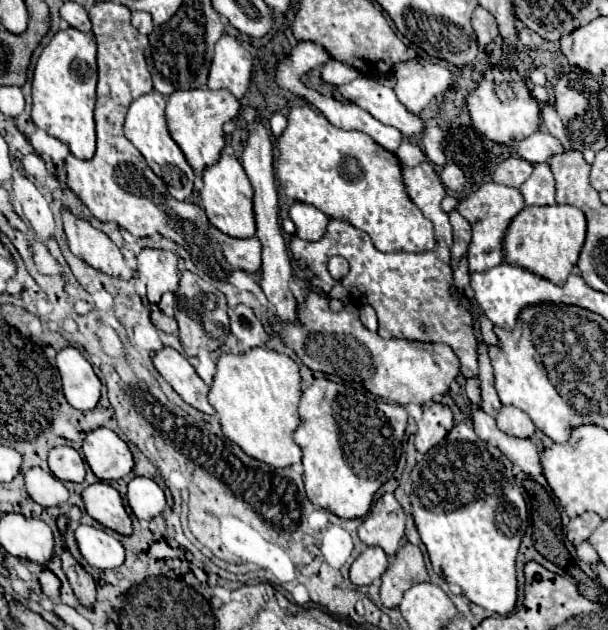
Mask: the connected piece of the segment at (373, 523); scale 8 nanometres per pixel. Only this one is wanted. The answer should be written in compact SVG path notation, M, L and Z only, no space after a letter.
M384 494L378 498L370 512L364 516L358 536L366 546L380 546L388 558L396 556L400 542L406 532L406 514L394 494Z

